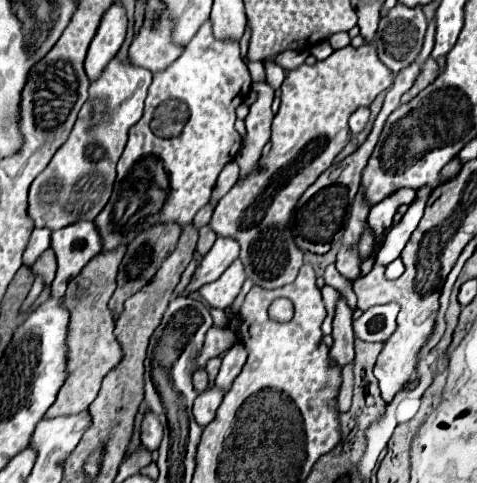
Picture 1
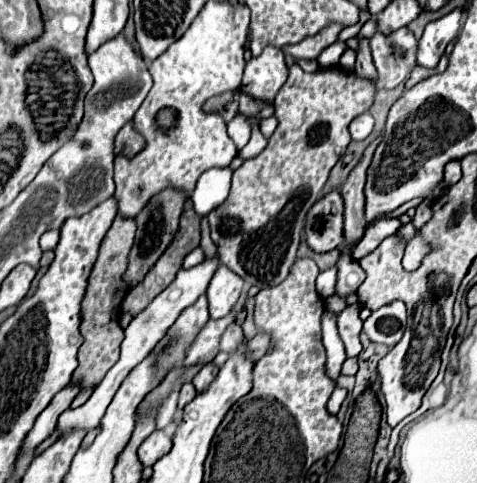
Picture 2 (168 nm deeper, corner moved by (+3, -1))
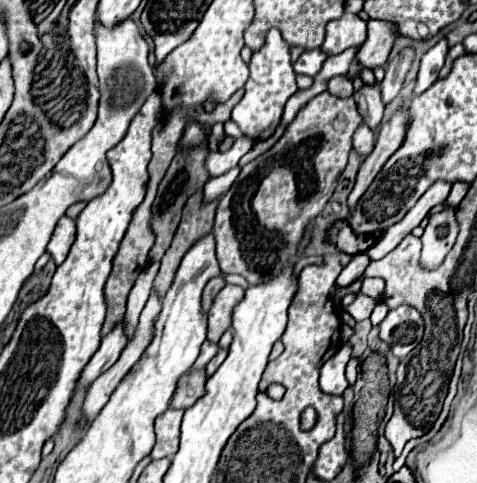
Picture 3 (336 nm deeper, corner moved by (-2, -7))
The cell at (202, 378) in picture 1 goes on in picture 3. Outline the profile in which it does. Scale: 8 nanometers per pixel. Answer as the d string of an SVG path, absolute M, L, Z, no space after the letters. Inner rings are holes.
M197 371L197 373L185 373L179 383L177 383L177 391L173 397L173 407L175 409L187 409L191 407L191 403L195 403L195 399L199 399L205 393L205 373Z

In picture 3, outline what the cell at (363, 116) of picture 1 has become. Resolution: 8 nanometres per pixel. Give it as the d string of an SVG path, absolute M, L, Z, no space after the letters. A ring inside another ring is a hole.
M363 123L353 135L353 149L363 157L367 157L373 147L375 147L375 133Z

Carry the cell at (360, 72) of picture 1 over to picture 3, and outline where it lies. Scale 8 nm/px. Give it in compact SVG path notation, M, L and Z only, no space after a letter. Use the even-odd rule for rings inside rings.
M323 91L303 111L295 115L295 119L287 125L281 139L261 157L247 163L231 189L221 197L217 207L217 217L213 225L213 235L217 241L217 259L223 273L237 273L243 275L249 285L259 285L275 279L275 275L281 275L283 267L297 255L299 239L303 237L303 231L313 223L313 219L323 211L327 201L331 199L337 177L343 173L349 151L351 151L351 137L355 129L363 123L357 105L353 97L335 97L329 91ZM343 113L347 117L347 129L337 131L333 127L333 119Z

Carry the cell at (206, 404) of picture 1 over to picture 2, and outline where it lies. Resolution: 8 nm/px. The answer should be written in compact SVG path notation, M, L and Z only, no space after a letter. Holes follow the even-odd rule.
M206 363L192 379L192 385L196 387L196 391L202 391L206 389L206 385L214 379L214 373L218 373L218 367L214 363Z

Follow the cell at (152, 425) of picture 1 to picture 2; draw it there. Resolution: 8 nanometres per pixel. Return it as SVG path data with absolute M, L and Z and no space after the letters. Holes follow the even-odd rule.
M154 431L144 439L144 443L138 449L138 459L142 461L142 467L154 465L158 457L166 455L170 451L170 437L166 437L164 431Z

